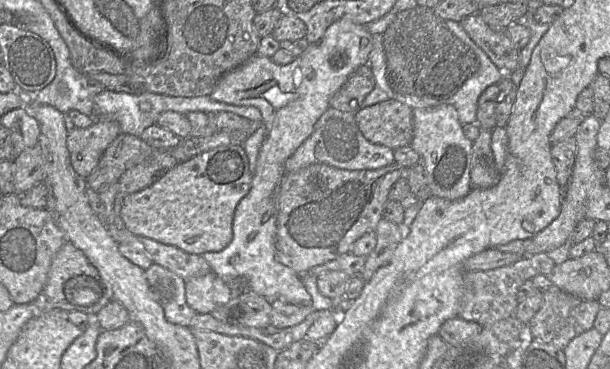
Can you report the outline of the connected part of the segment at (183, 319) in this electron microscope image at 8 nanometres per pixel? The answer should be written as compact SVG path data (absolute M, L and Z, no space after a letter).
M152 264L145 270L145 277L160 303L169 323L189 327L196 312L186 302L185 281L170 270Z

